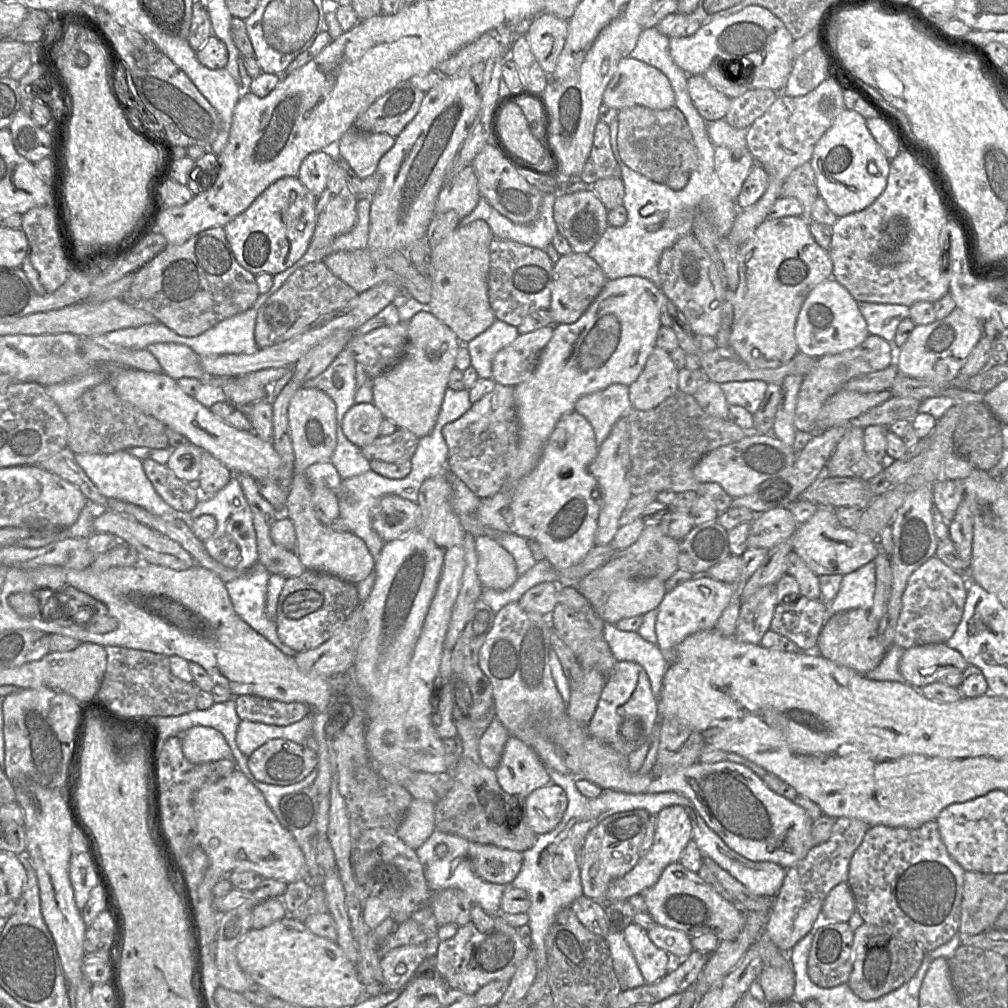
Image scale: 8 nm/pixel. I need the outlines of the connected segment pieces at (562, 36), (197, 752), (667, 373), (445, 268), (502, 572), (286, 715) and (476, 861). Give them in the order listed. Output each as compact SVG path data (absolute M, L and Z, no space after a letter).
M539 14L530 23L526 33L531 51L548 75L556 68L568 34L568 21L552 14Z
M195 726L181 737L185 758L193 763L210 763L221 759L236 760L223 734L212 727Z
M655 346L638 378L629 385L634 410L650 410L678 390L678 373L670 353Z
M483 220L458 226L431 249L427 261L425 274L432 285L427 310L446 324L460 343L467 343L480 335L496 319L488 297L490 244L493 239L489 225Z
M482 535L475 538L478 557L477 573L483 587L506 590L518 579L514 557L494 538Z
M254 695L235 696L236 712L241 720L287 726L309 715L309 707L301 702L285 703Z
M470 843L468 859L481 879L510 886L522 867L523 855L495 845Z

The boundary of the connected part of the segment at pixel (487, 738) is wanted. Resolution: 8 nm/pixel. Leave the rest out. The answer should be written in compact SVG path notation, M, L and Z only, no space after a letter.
M493 718L479 741L479 756L486 767L490 769L498 767L509 736L502 723Z

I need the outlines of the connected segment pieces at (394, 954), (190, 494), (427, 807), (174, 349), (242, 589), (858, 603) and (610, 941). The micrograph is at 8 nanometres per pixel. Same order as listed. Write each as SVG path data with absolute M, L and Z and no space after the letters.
M424 944L400 946L387 953L380 966L388 990L402 990L425 959Z
M151 458L142 460L143 469L156 492L173 509L181 513L190 513L202 497L197 482L185 482L179 479L166 464L160 464Z
M414 799L396 832L411 849L417 850L435 830L435 804Z
M153 343L146 347L160 363L165 374L177 380L182 377L206 381L211 378L204 372L200 357L188 346L176 343Z
M255 563L255 565L249 568L241 577L227 582L226 589L236 614L284 654L293 657L298 652L280 641L277 635L277 625L275 620L268 618L265 613L266 593L270 575L271 574L265 569L265 567L259 563Z
M870 561L842 577L842 583L836 597L826 604L826 621L840 611L858 608L869 611L873 606L876 590L876 565L874 561Z
M623 931L608 932L605 939L611 954L613 970L621 989L627 990L646 984L634 954L625 941Z

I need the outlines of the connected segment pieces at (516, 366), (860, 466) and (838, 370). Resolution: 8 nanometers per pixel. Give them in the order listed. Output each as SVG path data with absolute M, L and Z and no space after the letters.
M554 325L519 334L510 345L501 349L492 363L494 381L501 385L517 386L529 379L537 368L553 330Z
M854 427L846 432L823 467L821 476L869 481L883 470L882 463L872 460L865 452L863 429Z
M869 334L857 347L838 354L817 358L815 367L803 377L798 392L794 426L803 432L815 431L815 420L825 401L849 380L871 372L883 370L893 364L891 343L880 336Z

